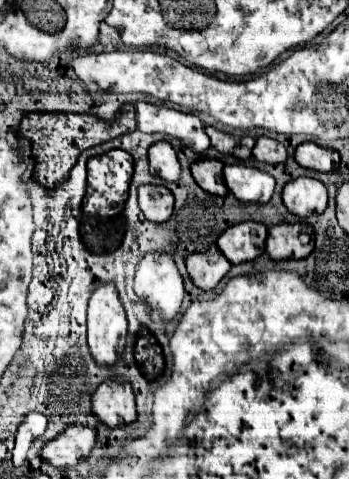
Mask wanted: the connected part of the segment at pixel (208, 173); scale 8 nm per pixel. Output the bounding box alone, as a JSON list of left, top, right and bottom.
[192,160,228,194]

